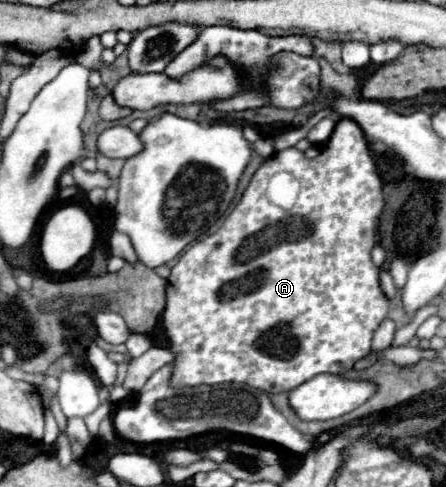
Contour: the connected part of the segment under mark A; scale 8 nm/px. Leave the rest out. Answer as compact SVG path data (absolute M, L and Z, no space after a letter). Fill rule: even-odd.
M341 118L327 142L327 148L315 158L305 158L303 152L299 152L295 148L281 150L281 152L273 154L271 158L267 158L261 164L261 168L255 172L255 176L251 178L251 182L249 182L245 194L241 196L241 200L237 202L237 206L225 218L223 226L219 226L219 230L213 236L207 236L205 240L195 242L187 252L181 254L177 264L171 268L171 276L167 278L167 302L165 302L165 312L163 312L163 328L165 328L165 336L171 344L169 350L175 354L173 372L169 378L169 384L173 384L173 388L201 386L201 384L213 386L213 384L223 384L223 382L235 382L235 384L253 386L263 392L279 394L279 392L289 392L289 390L297 388L299 384L311 380L313 376L317 376L321 372L341 376L347 370L351 370L357 360L361 360L363 356L367 356L371 352L373 334L379 328L379 324L387 318L387 310L389 310L389 300L379 286L379 268L371 260L371 248L377 242L375 240L377 222L383 212L385 198L383 198L383 180L377 174L377 166L373 162L367 140L363 134L355 134L355 126L357 124L353 120ZM277 172L289 172L301 182L301 192L297 196L297 202L289 210L273 206L265 194L269 178Z

